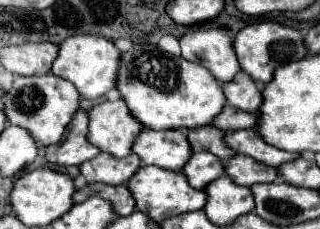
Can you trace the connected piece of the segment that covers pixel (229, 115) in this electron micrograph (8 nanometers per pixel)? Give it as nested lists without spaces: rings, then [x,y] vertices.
[[[225,106],[223,112],[213,120],[213,126],[225,132],[233,132],[233,130],[247,128],[247,126],[235,126],[235,124],[255,124],[255,122],[257,122],[257,114],[241,112],[241,110],[235,110],[233,106]]]

